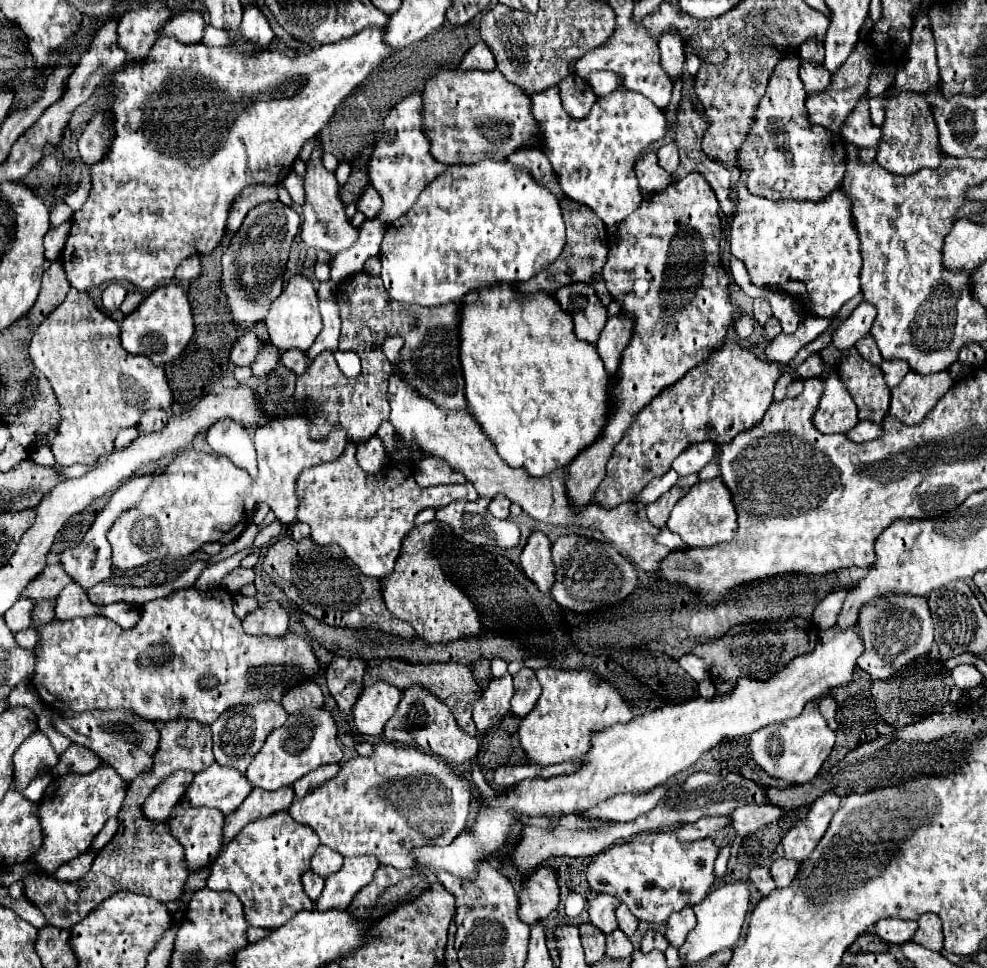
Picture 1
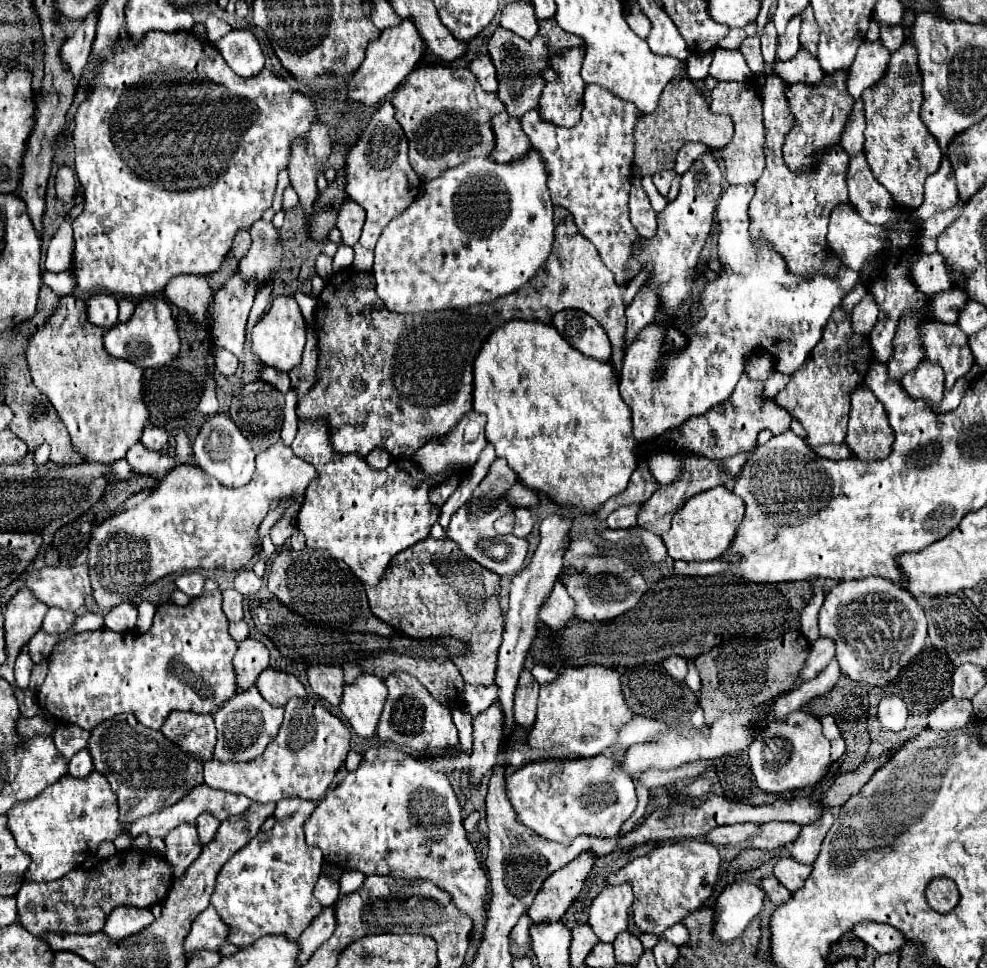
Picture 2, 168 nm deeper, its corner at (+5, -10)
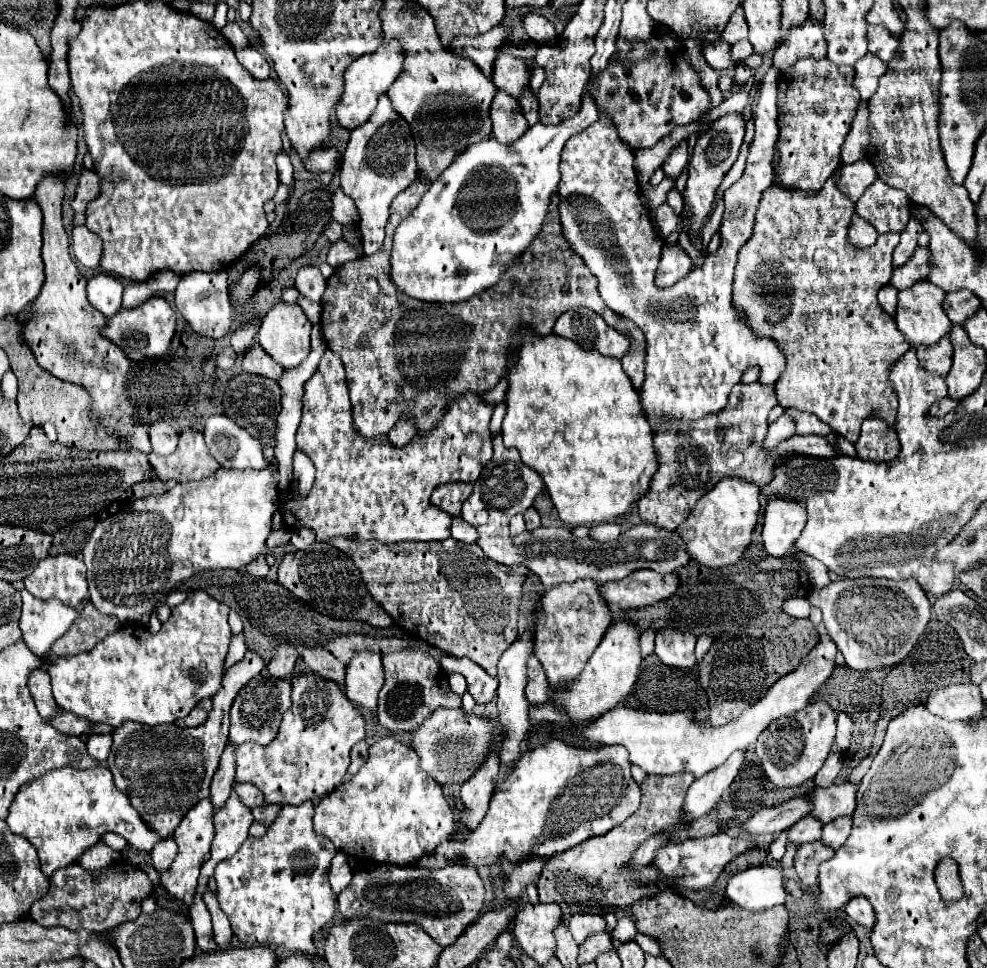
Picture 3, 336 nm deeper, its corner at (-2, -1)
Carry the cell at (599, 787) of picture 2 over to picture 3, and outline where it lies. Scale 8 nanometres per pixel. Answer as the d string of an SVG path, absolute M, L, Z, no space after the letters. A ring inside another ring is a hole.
M551 740L543 746L527 750L515 762L505 780L497 784L483 824L479 824L479 828L475 828L475 832L469 838L439 844L439 852L435 856L429 856L427 860L419 860L417 866L441 868L447 862L455 862L455 856L463 856L473 866L497 864L501 854L505 854L509 860L523 860L523 856L527 854L555 856L573 848L575 844L581 844L591 836L601 836L603 832L609 832L613 826L619 826L639 808L639 800L641 788L631 776L631 762L623 746L615 744L601 748L577 748L567 746L563 740Z

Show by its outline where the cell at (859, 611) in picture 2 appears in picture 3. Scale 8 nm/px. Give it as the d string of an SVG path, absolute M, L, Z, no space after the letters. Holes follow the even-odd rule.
M839 578L833 580L823 590L813 590L809 596L813 606L819 606L823 612L823 624L841 650L847 666L853 670L879 670L901 664L913 646L917 646L919 638L923 636L929 618L931 618L931 604L915 580L887 580L887 578Z

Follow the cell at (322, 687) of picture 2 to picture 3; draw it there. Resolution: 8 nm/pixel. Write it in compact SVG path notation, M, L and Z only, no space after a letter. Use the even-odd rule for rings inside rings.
M305 648L303 662L311 668L311 672L319 674L325 680L333 680L337 684L345 682L345 666L325 648Z

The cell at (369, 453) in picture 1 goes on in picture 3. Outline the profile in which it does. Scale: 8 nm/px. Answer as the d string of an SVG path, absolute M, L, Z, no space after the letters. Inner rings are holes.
M403 420L403 422L399 422L399 424L387 434L387 438L389 438L389 442L391 442L395 448L403 448L405 444L409 444L409 440L411 440L415 434L417 434L417 430L415 430L413 422L411 422L411 420Z

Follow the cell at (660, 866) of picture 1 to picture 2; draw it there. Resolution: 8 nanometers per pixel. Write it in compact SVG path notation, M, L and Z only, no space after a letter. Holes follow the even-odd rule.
M682 839L676 843L666 843L654 849L650 855L630 861L618 873L612 873L606 881L608 885L620 885L628 881L634 889L632 909L636 927L642 933L660 935L668 927L680 923L688 913L704 905L718 879L718 871L720 871L720 855L712 843Z

